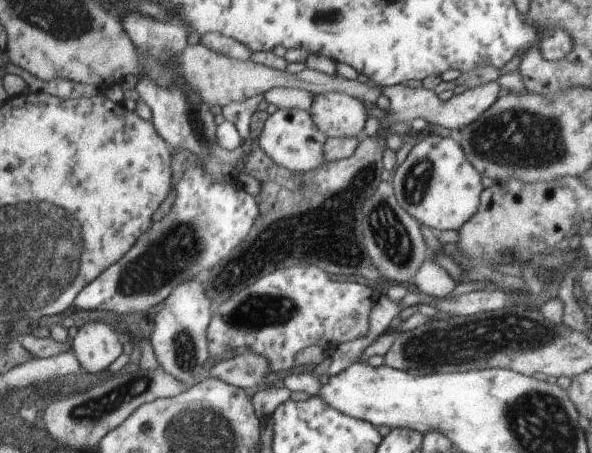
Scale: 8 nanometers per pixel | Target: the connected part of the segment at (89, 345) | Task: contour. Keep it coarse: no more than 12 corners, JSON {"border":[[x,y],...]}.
{"border":[[92,321],[78,329],[72,351],[97,374],[122,355],[116,327]]}

